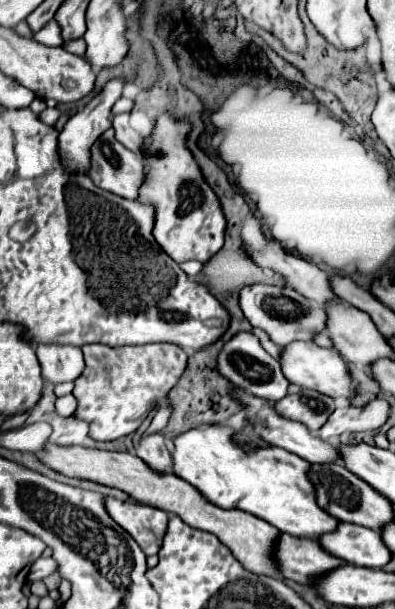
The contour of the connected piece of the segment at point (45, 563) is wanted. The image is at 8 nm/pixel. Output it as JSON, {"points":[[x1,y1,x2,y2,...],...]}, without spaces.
{"points":[[39,558,33,566,31,566,31,572,29,572,29,580,41,580,45,576,49,576,51,572,55,572,57,566,55,566,55,560,53,558]]}

